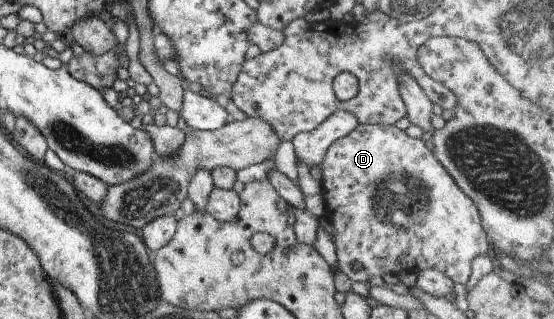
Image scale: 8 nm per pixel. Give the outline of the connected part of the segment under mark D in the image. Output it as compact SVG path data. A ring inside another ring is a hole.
M361 123L355 127L355 130L349 132L345 136L335 140L329 148L325 156L323 156L323 162L320 164L321 169L321 195L325 202L324 212L329 229L331 231L331 238L334 242L337 264L335 264L335 270L331 270L332 274L343 273L351 282L352 281L367 281L371 276L383 276L385 272L397 275L402 272L417 273L419 270L425 270L426 268L435 268L441 272L444 276L447 276L453 283L465 284L467 278L471 273L471 260L475 256L479 255L493 255L489 240L486 238L486 234L481 226L481 218L479 218L479 212L475 208L475 204L471 202L471 199L467 198L449 173L439 164L439 161L433 156L433 153L429 151L424 142L421 139L414 139L407 136L405 131L397 129L395 125L378 125L378 124L365 124ZM353 262L359 264L359 270L353 268Z

